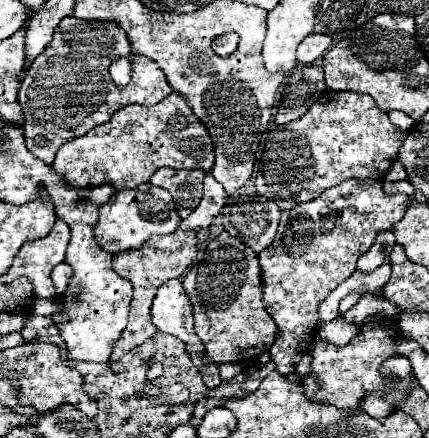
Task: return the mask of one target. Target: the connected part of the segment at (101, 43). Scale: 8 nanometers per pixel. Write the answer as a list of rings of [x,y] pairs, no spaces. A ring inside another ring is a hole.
[[[67,16],[57,26],[49,48],[37,56],[21,82],[19,104],[25,114],[25,144],[35,158],[51,166],[61,144],[105,124],[119,108],[127,104],[157,104],[171,92],[163,70],[153,60],[133,54],[129,38],[119,24]],[[117,56],[133,56],[135,68],[127,86],[115,86],[109,76],[109,64]]]

